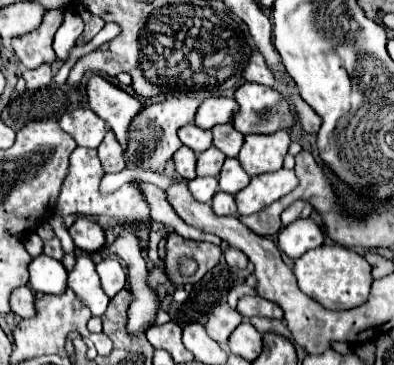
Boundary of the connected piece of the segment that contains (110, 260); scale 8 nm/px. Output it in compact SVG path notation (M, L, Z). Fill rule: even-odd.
M106 257L96 265L96 271L102 281L102 289L108 297L114 297L120 289L126 285L126 271L120 267L120 263L114 257Z

